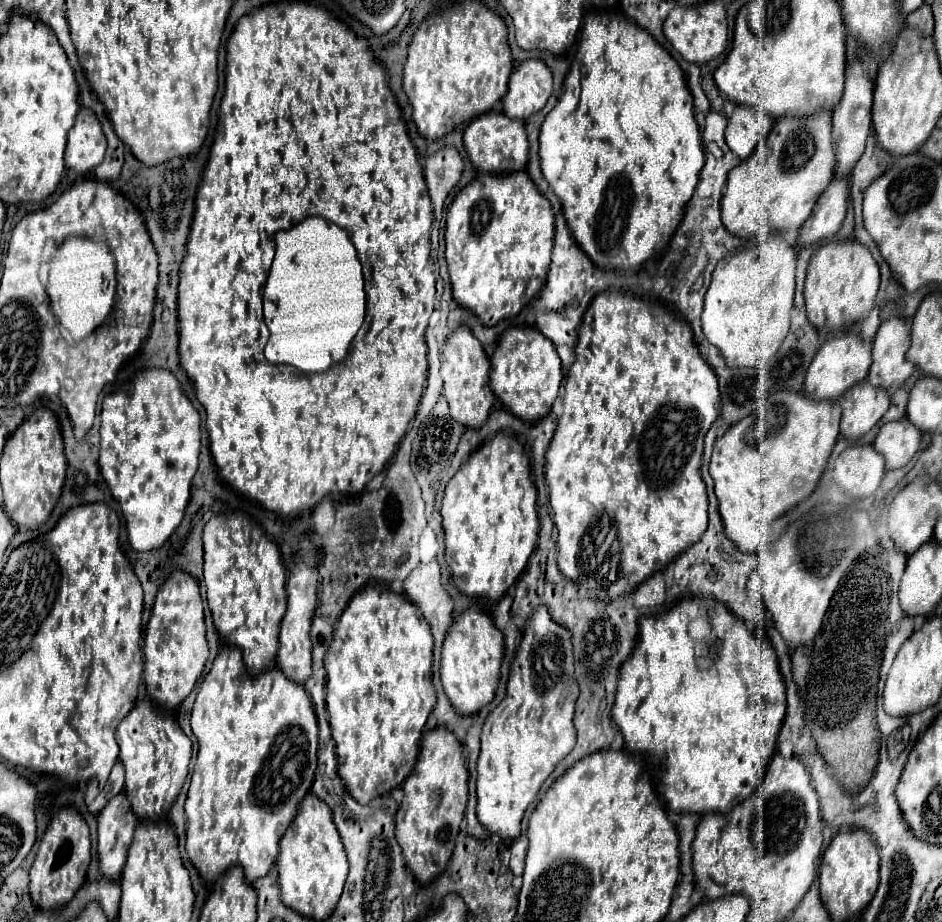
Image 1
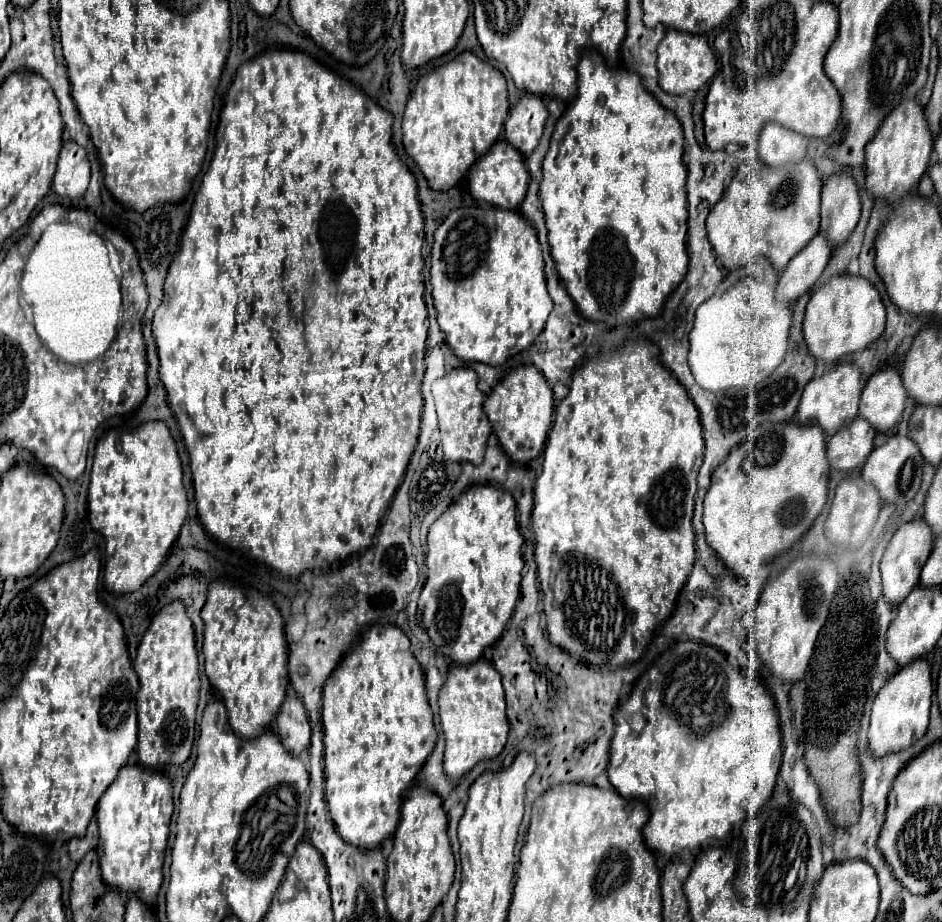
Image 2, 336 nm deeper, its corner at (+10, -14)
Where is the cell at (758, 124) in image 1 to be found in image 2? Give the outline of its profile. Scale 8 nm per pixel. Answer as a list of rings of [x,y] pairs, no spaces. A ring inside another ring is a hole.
[[[765,124],[759,132],[757,154],[767,166],[783,166],[801,160],[807,152],[807,138],[779,124]]]

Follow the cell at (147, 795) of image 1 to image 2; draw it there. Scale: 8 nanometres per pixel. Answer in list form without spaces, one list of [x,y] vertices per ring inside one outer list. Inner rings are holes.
[[[127,764],[115,782],[105,790],[97,804],[99,822],[99,866],[105,884],[115,886],[123,894],[137,894],[149,906],[155,902],[163,880],[163,856],[169,838],[169,822],[173,816],[173,784],[171,780],[139,764]]]

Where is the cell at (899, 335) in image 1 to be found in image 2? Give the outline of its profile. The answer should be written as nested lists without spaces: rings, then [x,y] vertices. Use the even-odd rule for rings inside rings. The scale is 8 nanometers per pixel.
[[[887,366],[877,370],[865,384],[859,404],[859,416],[863,416],[877,432],[887,432],[901,420],[907,400],[901,374]]]

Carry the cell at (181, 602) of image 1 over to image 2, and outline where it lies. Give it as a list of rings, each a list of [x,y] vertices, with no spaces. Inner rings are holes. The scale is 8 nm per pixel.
[[[181,600],[167,604],[151,620],[133,662],[139,676],[137,720],[139,764],[151,770],[163,770],[167,764],[183,764],[189,758],[195,740],[195,710],[199,702],[199,664],[193,624]]]

